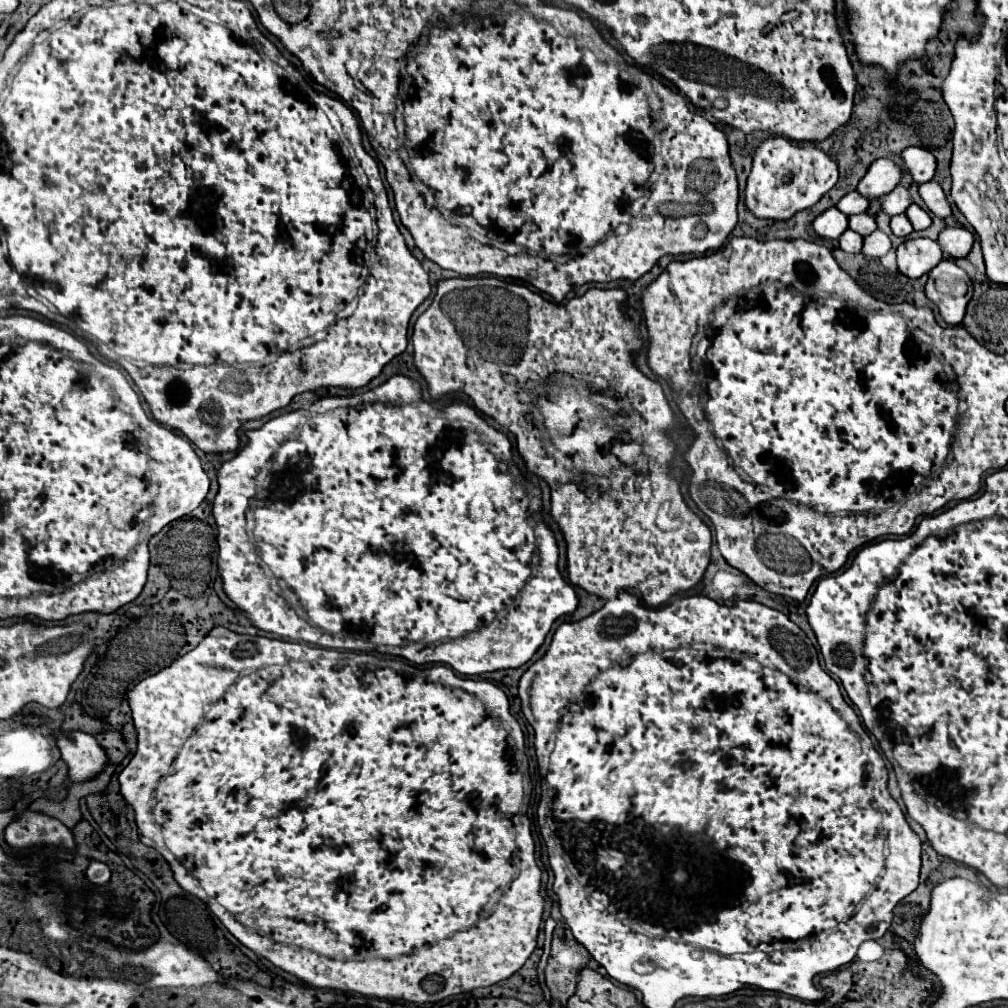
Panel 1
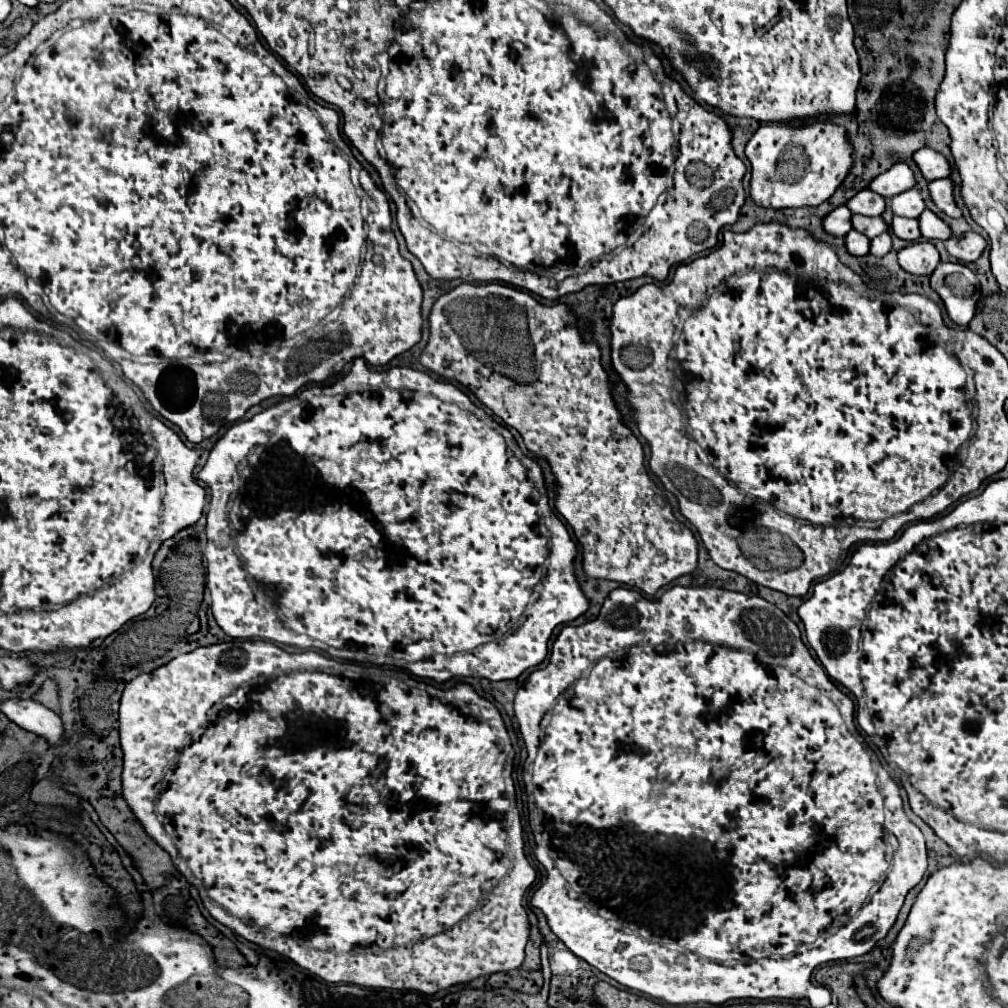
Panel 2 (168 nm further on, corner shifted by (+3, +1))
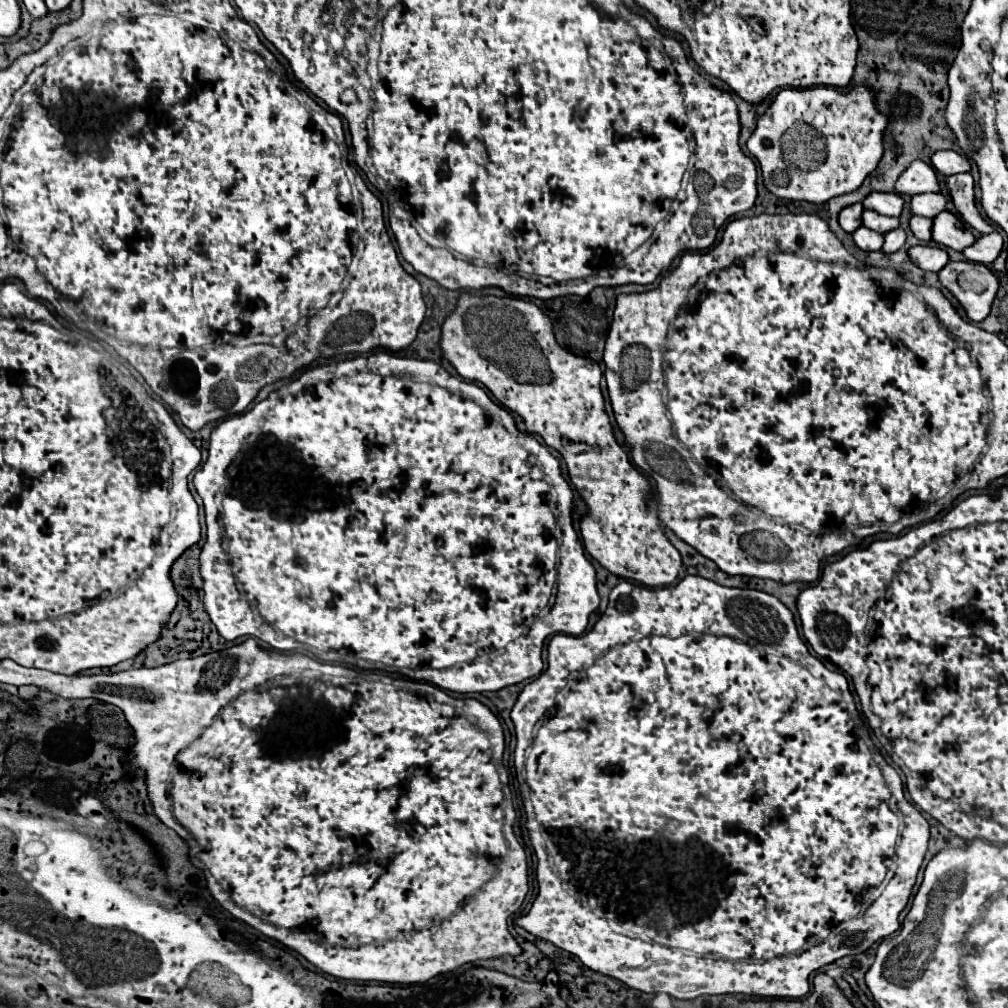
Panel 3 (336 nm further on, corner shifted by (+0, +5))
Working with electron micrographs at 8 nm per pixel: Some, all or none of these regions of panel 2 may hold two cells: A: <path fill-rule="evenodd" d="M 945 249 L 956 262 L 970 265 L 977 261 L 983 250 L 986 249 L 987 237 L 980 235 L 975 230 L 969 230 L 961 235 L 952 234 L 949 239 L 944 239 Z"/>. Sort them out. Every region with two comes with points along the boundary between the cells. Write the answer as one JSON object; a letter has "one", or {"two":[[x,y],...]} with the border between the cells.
{"A":"one"}

